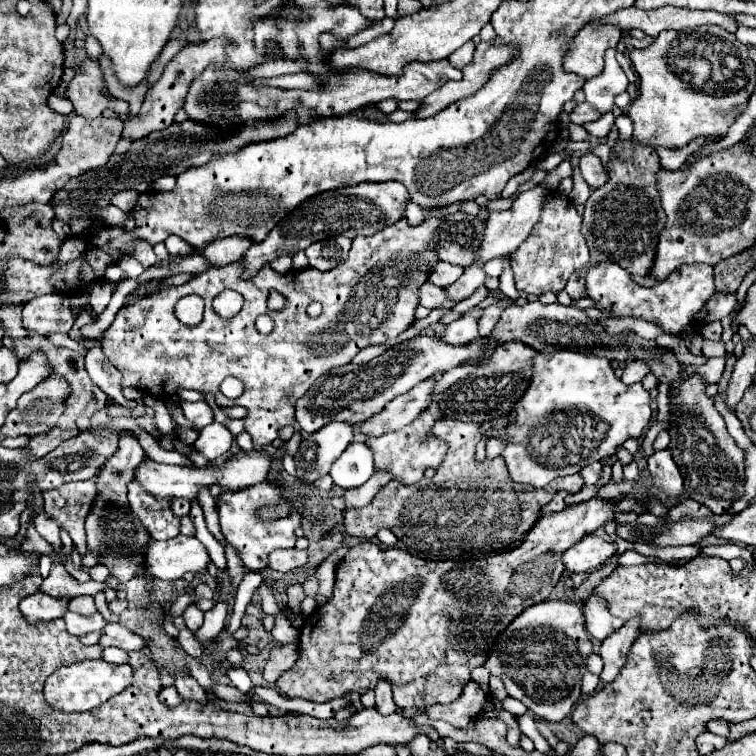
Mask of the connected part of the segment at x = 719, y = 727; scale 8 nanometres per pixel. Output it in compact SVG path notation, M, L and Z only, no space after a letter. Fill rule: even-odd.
M711 720L707 723L707 730L713 734L727 738L729 735L729 723L725 720Z

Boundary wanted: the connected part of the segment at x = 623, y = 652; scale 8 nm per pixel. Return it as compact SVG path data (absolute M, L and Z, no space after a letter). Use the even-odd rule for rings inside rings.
M633 618L629 622L625 622L625 626L621 626L619 630L615 630L611 636L607 636L601 642L599 648L599 656L605 662L605 668L601 672L603 682L613 680L613 676L617 676L617 672L621 670L621 664L625 664L625 656L629 654L629 648L633 644L633 640L641 634L641 618Z

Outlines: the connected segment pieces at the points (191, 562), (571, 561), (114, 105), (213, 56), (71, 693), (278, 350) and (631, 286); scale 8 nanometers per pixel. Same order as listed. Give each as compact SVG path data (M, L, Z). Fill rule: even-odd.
M179 534L165 542L151 540L143 558L143 570L161 580L177 580L185 572L203 572L209 560L205 546L197 538Z
M585 536L585 540L577 542L569 550L561 554L561 560L569 574L579 574L579 572L591 572L599 568L607 558L615 554L615 544L599 538L599 536Z
M85 58L73 66L77 72L73 82L67 84L67 96L73 102L75 110L85 116L101 116L105 108L111 108L117 114L129 114L129 104L119 98L111 98L103 92L103 74L93 58Z
M211 38L211 40L197 42L197 44L189 44L189 46L185 46L181 52L177 52L175 58L165 66L161 78L149 86L139 114L125 120L125 136L137 140L137 138L141 138L141 136L147 136L149 132L167 128L167 126L173 122L177 110L183 106L185 96L187 96L189 86L193 84L193 80L195 80L207 66L217 66L217 68L223 68L223 66L225 66L225 62L227 62L225 44L227 44L225 38Z
M83 660L73 666L63 666L53 672L45 682L45 700L51 708L61 712L85 712L101 706L109 698L123 692L133 680L129 664L109 664L105 660Z
M427 208L425 220L417 226L411 226L407 218L399 218L395 224L383 228L381 232L373 236L355 236L353 248L349 252L347 262L339 264L337 268L329 272L319 272L315 268L305 270L293 270L287 274L275 272L269 264L263 264L263 268L253 278L243 278L245 264L243 258L237 262L231 262L227 266L211 266L209 270L197 274L191 282L183 286L169 286L163 288L145 300L139 300L137 304L131 304L129 308L121 308L117 312L117 318L113 324L105 330L101 338L101 348L105 356L111 360L111 364L123 374L121 388L137 388L145 394L157 396L159 400L171 400L177 396L181 388L199 390L199 392L211 392L219 406L245 406L249 408L251 421L245 423L245 431L253 438L255 448L269 446L277 438L277 430L281 426L289 426L295 420L295 402L305 396L309 386L325 376L327 372L345 366L351 362L351 358L371 346L371 344L383 344L387 340L395 340L401 332L405 332L415 322L415 308L419 306L419 290L421 284L429 280L431 266L437 264L439 258L439 226L445 222L441 216L443 208ZM225 288L237 290L245 304L241 312L233 318L219 316L211 302L219 292ZM271 290L281 292L287 298L287 304L283 310L275 312L267 308L267 296ZM189 294L197 294L205 300L205 314L203 320L197 326L185 326L175 316L175 304ZM311 302L319 302L323 306L321 316L309 318L307 306ZM259 314L269 314L275 322L275 328L271 334L259 334L255 330L255 318ZM233 376L243 382L245 390L239 398L231 400L225 398L219 392L219 384L223 378Z
M597 264L587 274L587 296L593 298L599 308L607 310L607 316L637 316L643 320L657 322L659 328L667 332L681 332L685 326L691 326L697 310L711 294L713 266L707 264L683 264L653 288L645 288L633 282L633 278L629 278L629 274L621 270L619 264Z

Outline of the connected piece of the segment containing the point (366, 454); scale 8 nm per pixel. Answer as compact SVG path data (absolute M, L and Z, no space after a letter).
M353 442L345 448L337 462L333 462L329 474L339 488L347 490L365 484L373 476L373 472L373 450L365 442Z

